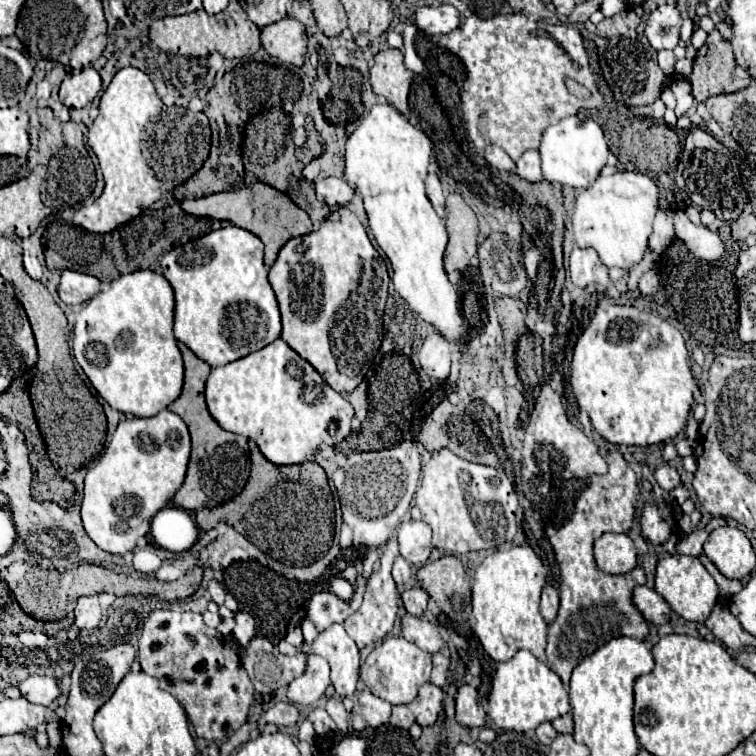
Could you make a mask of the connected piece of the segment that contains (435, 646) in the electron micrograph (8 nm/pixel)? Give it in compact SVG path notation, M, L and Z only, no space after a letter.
M404 614L402 616L402 636L410 642L414 642L420 650L424 652L438 652L444 642L438 634L438 628L434 624L430 624L424 616L418 618L418 616L412 616L412 614Z

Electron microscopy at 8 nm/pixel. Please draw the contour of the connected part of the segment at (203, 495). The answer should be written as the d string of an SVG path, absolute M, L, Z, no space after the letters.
M182 342L178 344L182 356L184 356L184 390L178 400L174 400L168 408L176 412L188 426L192 436L192 454L188 462L188 474L182 484L182 488L174 496L174 504L178 508L184 508L188 512L194 512L198 508L214 508L220 504L226 504L236 494L242 492L248 474L250 474L250 454L248 454L248 440L244 436L232 434L222 430L216 420L212 420L206 402L204 402L204 384L210 374L210 366L200 360L190 348L186 348Z

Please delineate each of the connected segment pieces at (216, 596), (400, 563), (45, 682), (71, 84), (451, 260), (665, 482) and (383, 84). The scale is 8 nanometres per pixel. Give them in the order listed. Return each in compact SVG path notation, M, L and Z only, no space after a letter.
M210 580L208 582L208 592L210 592L210 598L218 604L218 606L222 606L224 604L224 588L222 588L222 584L217 580Z
M396 556L394 560L394 568L392 568L392 576L396 580L396 584L400 588L404 588L404 584L412 578L412 564L408 560L404 560L402 556Z
M30 676L18 688L24 698L28 698L32 704L42 706L50 706L56 698L62 696L58 680L50 676Z
M86 68L78 74L68 74L60 86L60 100L68 108L86 108L92 104L102 88L100 74L94 68Z
M450 194L446 198L448 218L446 228L450 234L450 242L444 254L444 268L446 272L462 272L468 268L470 260L478 252L478 220L472 208L462 200L460 194Z
M660 464L654 470L654 476L656 476L656 482L660 484L660 488L668 492L682 484L678 471L670 464Z
M388 48L376 54L374 66L370 68L372 92L386 104L394 106L400 114L408 112L408 92L414 72L404 66L400 50Z

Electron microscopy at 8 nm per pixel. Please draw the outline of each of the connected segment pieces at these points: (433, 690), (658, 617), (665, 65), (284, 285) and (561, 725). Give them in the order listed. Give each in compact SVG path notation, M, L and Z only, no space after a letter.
M432 682L420 686L418 696L408 704L420 726L432 726L438 720L438 712L442 710L442 698L444 698L442 688L434 686Z
M636 586L632 594L632 602L648 624L666 624L670 618L668 602L648 586Z
M671 50L658 52L658 64L660 64L660 68L662 68L666 74L672 74L672 72L674 72L674 62L676 62L676 56L674 56Z
M340 208L322 222L316 232L288 240L276 262L268 272L270 286L278 298L282 314L280 338L304 360L308 360L316 372L340 394L352 392L366 374L366 354L378 352L382 342L382 314L388 296L388 272L386 266L368 240L358 216L348 208Z
M564 714L564 716L556 718L556 720L552 722L552 726L554 726L558 732L568 732L568 734L572 734L572 732L574 732L574 720L572 720L572 714Z

